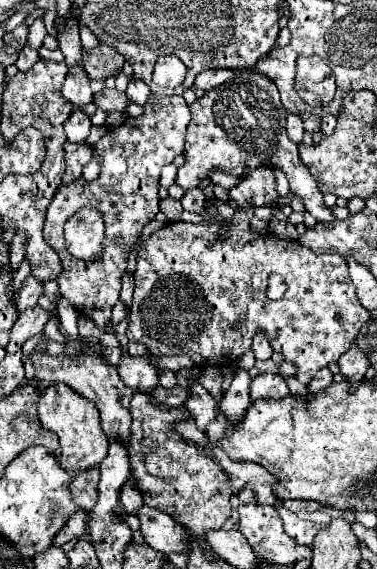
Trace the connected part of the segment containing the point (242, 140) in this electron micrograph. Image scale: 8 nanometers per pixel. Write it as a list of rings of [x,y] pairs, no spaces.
[[[241,71],[235,79],[207,91],[189,109],[193,119],[187,125],[183,151],[185,165],[179,167],[175,179],[179,187],[195,189],[201,179],[213,173],[213,169],[231,175],[245,175],[259,165],[265,165],[285,173],[291,185],[291,193],[301,197],[307,213],[311,213],[317,221],[335,221],[333,213],[323,203],[323,193],[315,185],[315,179],[311,173],[307,173],[307,169],[303,169],[297,145],[287,137],[287,111],[281,105],[277,85],[269,77],[257,71]]]

